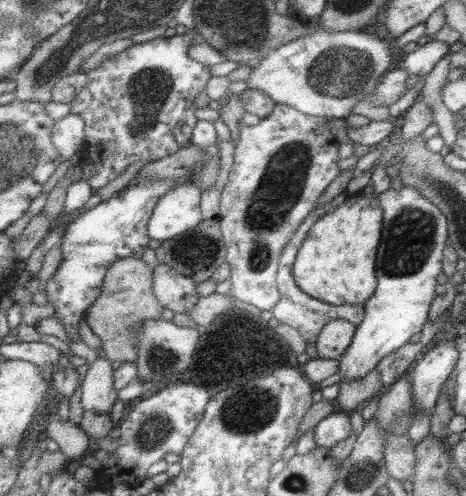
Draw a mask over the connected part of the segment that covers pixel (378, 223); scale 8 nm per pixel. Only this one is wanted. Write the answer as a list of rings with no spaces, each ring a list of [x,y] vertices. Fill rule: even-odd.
[[[363,192],[348,194],[347,199],[339,207],[331,209],[317,219],[307,232],[307,237],[297,250],[294,263],[291,265],[292,275],[299,290],[332,306],[365,304],[376,287],[375,257],[381,239],[382,220],[383,211],[379,209],[377,195],[364,195]]]

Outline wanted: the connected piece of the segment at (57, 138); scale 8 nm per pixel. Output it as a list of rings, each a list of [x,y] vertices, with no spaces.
[[[68,113],[53,123],[53,146],[59,151],[60,160],[68,159],[84,142],[84,122],[78,114]]]

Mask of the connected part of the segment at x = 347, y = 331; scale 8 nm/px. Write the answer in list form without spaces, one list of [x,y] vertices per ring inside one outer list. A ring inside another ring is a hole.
[[[334,319],[321,327],[314,342],[317,358],[339,360],[351,342],[356,326],[351,322]]]

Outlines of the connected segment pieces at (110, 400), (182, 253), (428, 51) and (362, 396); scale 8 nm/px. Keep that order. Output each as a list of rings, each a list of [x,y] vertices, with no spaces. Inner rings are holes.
[[[99,355],[81,381],[81,408],[91,412],[110,412],[115,404],[116,390],[112,385],[111,361]]]
[[[215,218],[201,220],[201,223],[193,231],[187,231],[183,235],[163,241],[154,252],[158,262],[170,266],[175,272],[183,276],[191,277],[196,283],[209,279],[213,271],[225,258],[225,248],[221,238],[219,224]]]
[[[432,38],[419,41],[417,48],[403,56],[403,66],[410,72],[420,76],[434,70],[438,60],[448,52],[450,45]]]
[[[372,368],[357,380],[340,381],[338,396],[335,398],[337,410],[348,413],[355,411],[363,402],[376,398],[384,388],[377,368]]]

